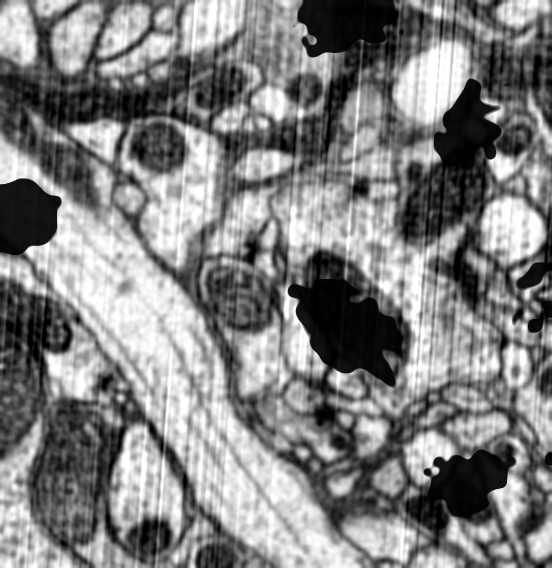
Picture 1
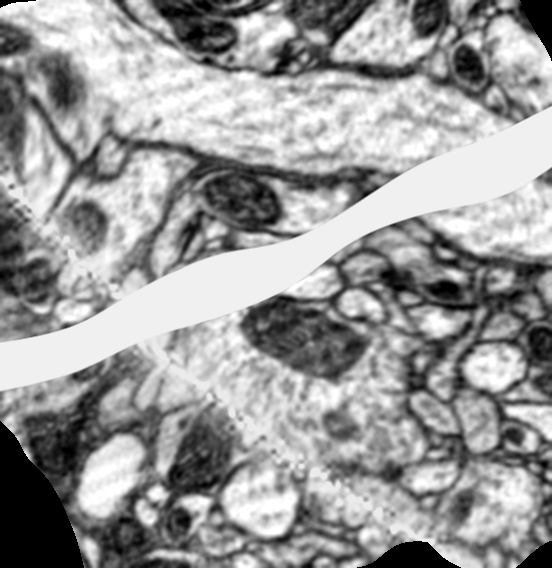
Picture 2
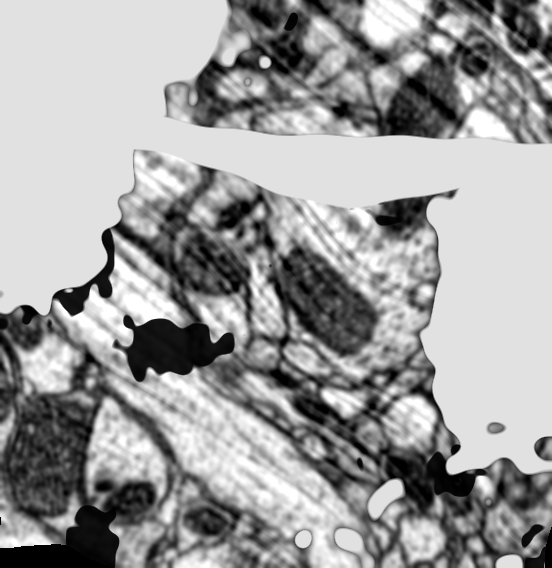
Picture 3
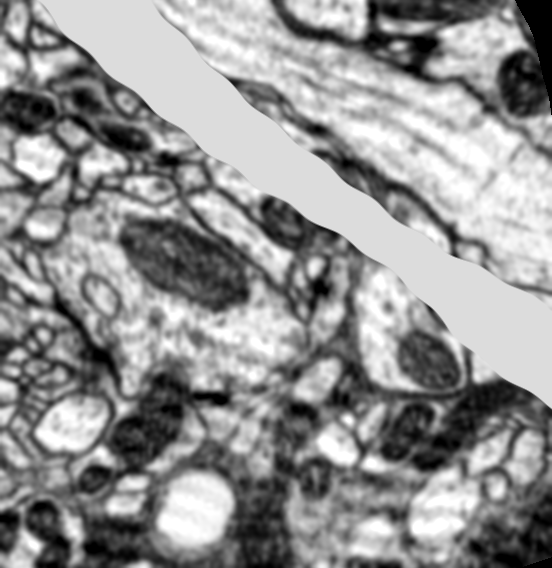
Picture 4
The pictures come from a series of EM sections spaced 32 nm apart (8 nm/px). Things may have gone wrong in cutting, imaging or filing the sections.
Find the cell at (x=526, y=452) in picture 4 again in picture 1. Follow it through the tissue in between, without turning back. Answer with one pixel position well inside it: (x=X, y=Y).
(x=128, y=23)

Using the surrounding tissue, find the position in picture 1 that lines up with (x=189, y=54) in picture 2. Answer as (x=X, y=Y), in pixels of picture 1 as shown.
(x=65, y=303)

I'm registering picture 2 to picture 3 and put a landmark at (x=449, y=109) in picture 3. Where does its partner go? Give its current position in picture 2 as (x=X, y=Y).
(x=210, y=479)

